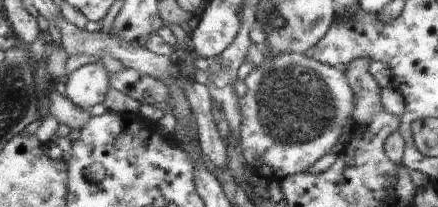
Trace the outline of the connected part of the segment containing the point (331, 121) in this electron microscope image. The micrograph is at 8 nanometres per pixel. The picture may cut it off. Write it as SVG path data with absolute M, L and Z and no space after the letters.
M267 53L266 64L258 66L247 78L247 93L241 98L242 104L242 152L247 163L270 181L283 181L295 174L307 173L319 160L331 153L344 130L353 127L356 120L356 92L348 82L345 68L308 57L304 53Z

